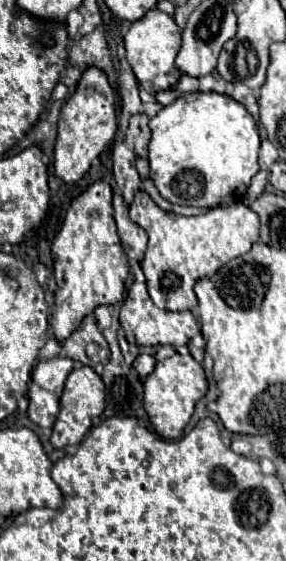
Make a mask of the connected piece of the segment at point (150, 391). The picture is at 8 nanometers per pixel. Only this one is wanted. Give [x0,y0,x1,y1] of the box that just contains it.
[143,352,207,438]

